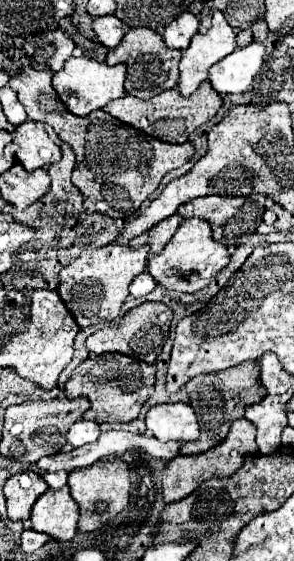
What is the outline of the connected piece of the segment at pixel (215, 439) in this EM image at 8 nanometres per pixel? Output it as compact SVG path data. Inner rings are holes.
M246 361L242 365L230 367L226 371L214 371L206 375L198 375L186 383L186 393L190 397L190 405L196 411L198 419L206 419L200 425L200 437L182 445L182 455L196 455L204 453L210 447L216 447L226 439L226 433L234 419L244 417L244 409L252 403L262 401L266 397L266 389L260 383L260 367L256 361Z

